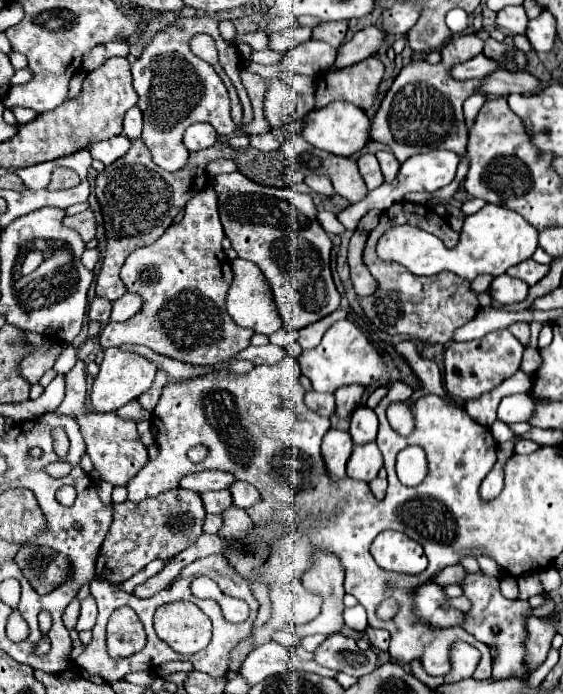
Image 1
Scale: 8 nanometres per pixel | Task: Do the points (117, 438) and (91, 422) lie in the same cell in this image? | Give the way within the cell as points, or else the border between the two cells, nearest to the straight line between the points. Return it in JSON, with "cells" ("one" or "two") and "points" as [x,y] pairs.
{"cells":"one","points":[[107,426]]}

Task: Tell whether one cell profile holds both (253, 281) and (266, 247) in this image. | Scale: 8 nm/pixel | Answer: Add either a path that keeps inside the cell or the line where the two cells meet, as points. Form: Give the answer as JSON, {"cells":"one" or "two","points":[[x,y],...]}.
{"cells":"two","points":[[238,256],[241,259],[249,260],[258,265],[261,273],[269,282],[278,314],[281,316],[282,327]]}

